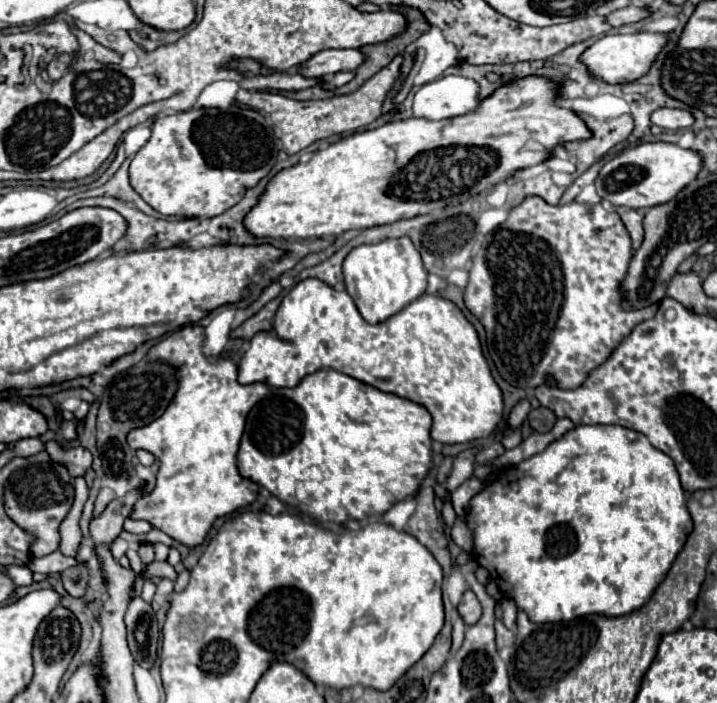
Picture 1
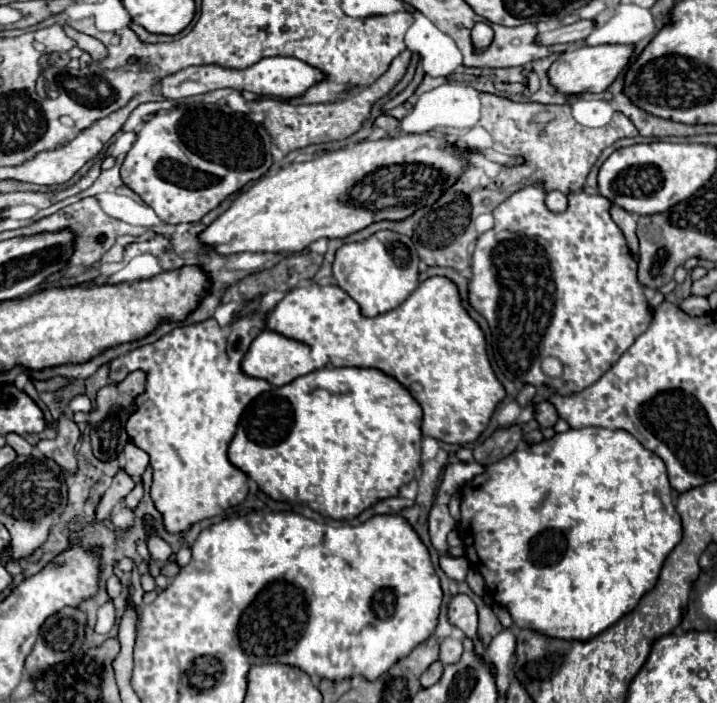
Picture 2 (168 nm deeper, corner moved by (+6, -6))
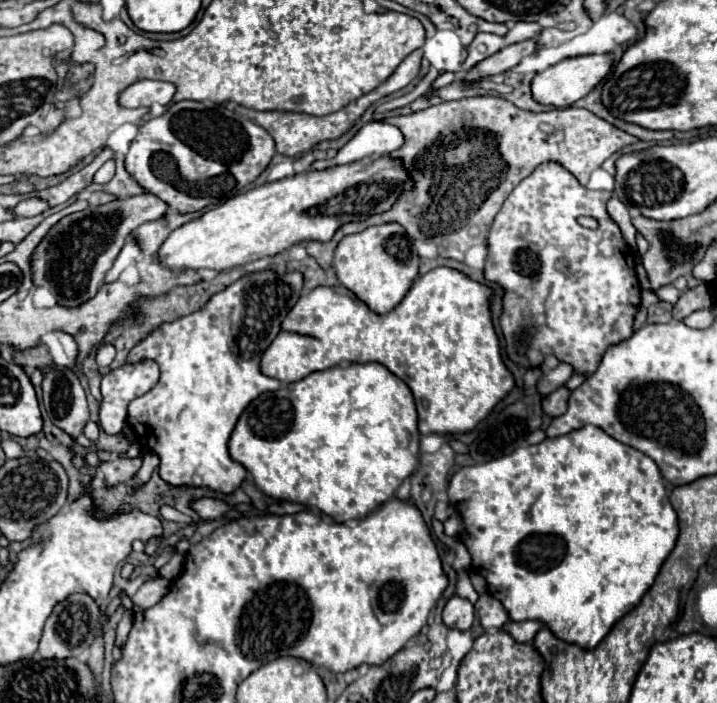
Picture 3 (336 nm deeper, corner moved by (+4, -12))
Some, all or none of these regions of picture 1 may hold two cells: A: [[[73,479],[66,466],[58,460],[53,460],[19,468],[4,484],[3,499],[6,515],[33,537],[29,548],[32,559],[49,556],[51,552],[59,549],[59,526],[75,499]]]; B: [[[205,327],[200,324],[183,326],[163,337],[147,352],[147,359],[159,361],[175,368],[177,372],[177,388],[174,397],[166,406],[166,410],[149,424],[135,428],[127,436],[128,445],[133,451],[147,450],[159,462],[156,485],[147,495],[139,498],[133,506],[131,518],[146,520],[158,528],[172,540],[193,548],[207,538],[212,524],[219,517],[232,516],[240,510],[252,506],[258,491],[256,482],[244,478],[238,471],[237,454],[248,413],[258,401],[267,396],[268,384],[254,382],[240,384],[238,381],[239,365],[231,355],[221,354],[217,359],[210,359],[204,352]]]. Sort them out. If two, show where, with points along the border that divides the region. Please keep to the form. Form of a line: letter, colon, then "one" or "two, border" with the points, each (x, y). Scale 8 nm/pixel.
A: one
B: one

